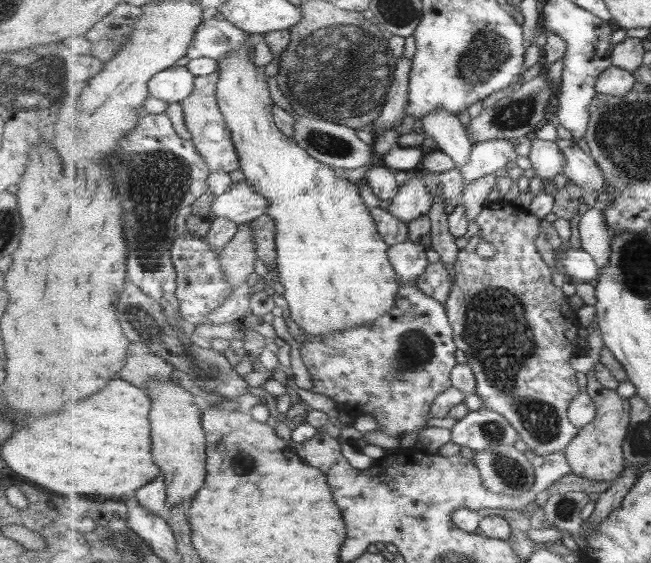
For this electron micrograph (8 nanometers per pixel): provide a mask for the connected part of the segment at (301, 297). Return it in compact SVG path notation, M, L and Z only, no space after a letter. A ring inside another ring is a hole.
M243 47L229 53L223 60L220 60L218 71L220 79L218 84L218 104L222 111L223 117L226 119L227 126L230 128L234 143L238 151L239 160L241 162L240 169L245 175L246 181L259 194L266 196L270 200L268 213L275 218L275 226L277 226L277 244L278 262L277 268L279 271L280 284L285 288L284 297L288 302L292 320L306 334L330 334L330 332L339 332L340 330L351 330L356 326L365 326L375 322L378 318L388 315L392 308L396 307L398 292L401 288L400 276L397 275L395 267L392 265L389 249L383 236L379 233L378 224L374 220L374 215L371 213L365 202L361 199L361 190L357 182L351 182L345 178L339 177L331 167L322 164L315 158L311 157L307 151L296 143L295 139L289 139L287 135L277 127L274 120L274 104L271 98L271 90L267 84L268 77L265 76L260 67L253 61L255 48Z

